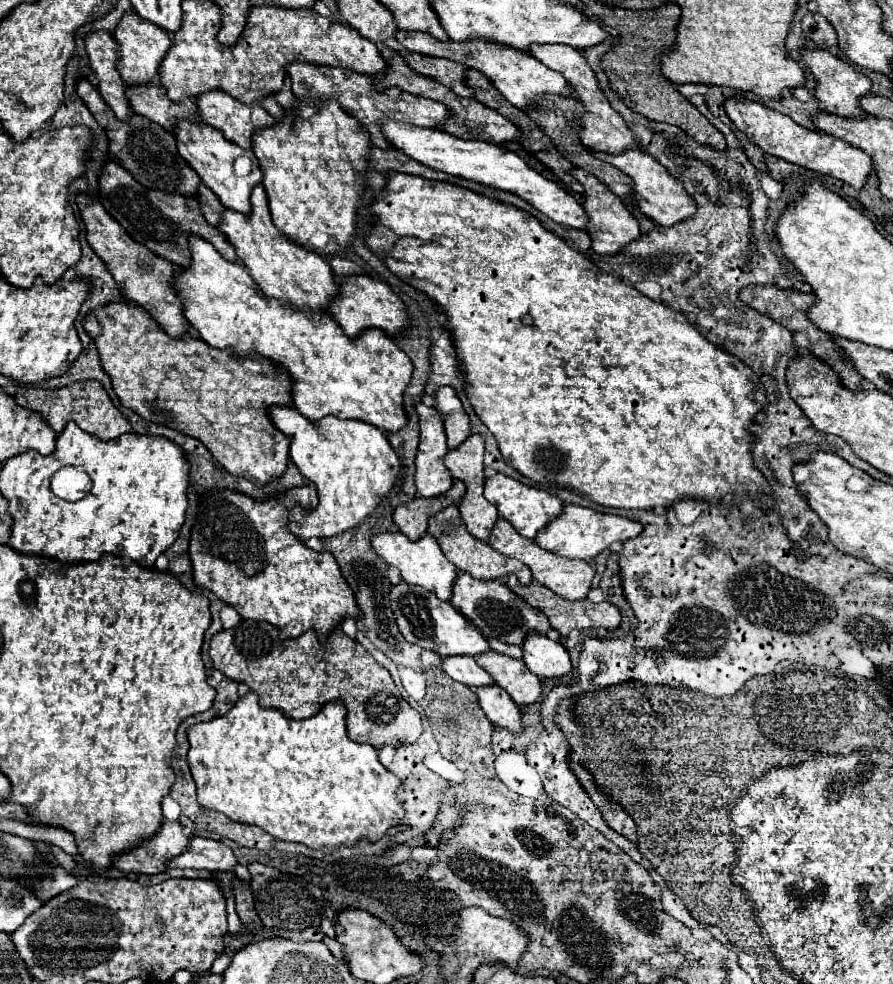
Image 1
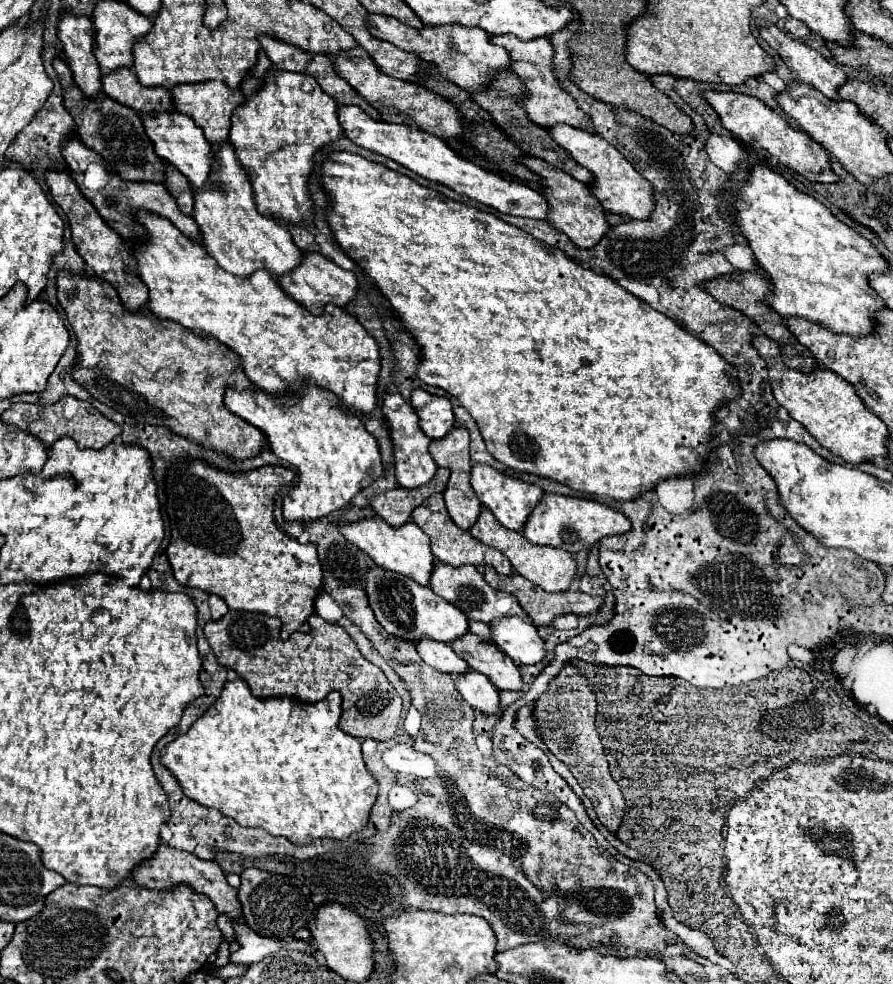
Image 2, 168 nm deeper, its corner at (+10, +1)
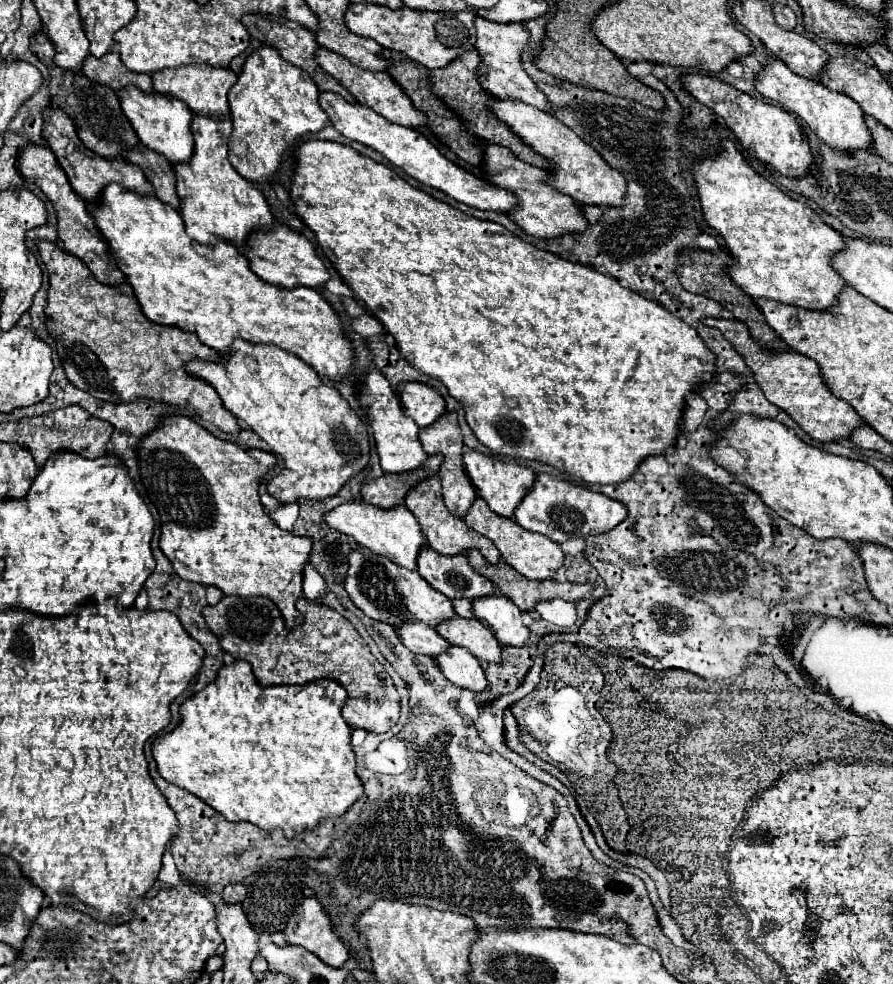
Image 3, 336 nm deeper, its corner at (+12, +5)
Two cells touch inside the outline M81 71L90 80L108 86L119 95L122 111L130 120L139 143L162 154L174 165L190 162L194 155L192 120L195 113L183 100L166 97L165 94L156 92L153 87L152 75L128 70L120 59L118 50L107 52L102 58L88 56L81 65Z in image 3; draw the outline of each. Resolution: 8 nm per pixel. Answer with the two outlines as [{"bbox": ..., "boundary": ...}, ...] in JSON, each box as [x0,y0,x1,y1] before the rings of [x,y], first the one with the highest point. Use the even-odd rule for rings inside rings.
[{"bbox":[81,50,155,94],"boundary":[[[118,50],[107,52],[102,58],[88,56],[81,65],[81,71],[90,80],[108,86],[117,94],[130,86],[135,86],[146,94],[155,92],[152,75],[128,70],[120,59]]]},{"bbox":[118,86,195,165],"boundary":[[[135,86],[124,88],[118,93],[124,115],[130,120],[139,143],[150,150],[162,154],[166,160],[176,165],[190,162],[194,155],[194,133],[192,133],[192,120],[195,113],[188,108],[183,100],[166,97],[165,94],[151,92],[143,93]]]}]

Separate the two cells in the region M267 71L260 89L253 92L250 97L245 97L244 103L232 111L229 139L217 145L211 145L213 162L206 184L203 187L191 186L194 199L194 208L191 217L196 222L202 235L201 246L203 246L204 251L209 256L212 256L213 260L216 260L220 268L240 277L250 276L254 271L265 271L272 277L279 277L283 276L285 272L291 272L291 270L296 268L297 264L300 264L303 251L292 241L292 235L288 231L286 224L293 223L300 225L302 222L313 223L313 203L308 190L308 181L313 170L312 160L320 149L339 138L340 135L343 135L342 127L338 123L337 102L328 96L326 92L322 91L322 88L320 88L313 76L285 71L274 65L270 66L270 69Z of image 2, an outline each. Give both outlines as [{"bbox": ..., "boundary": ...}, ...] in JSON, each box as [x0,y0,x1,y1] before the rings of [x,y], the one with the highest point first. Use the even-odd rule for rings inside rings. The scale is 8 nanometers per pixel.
[{"bbox":[229,65,343,224],"boundary":[[[274,65],[267,71],[260,89],[245,97],[244,103],[232,111],[229,140],[241,168],[249,178],[259,214],[273,216],[286,224],[312,224],[313,203],[308,190],[312,160],[320,149],[343,135],[338,123],[337,102],[322,91],[313,76],[285,71]]]},{"bbox":[191,140,303,277],"boundary":[[[231,140],[211,145],[213,162],[206,184],[191,186],[194,199],[192,218],[202,235],[204,251],[218,266],[233,275],[245,277],[254,271],[283,276],[300,264],[303,251],[292,241],[286,222],[259,214],[249,178],[240,166]]]}]

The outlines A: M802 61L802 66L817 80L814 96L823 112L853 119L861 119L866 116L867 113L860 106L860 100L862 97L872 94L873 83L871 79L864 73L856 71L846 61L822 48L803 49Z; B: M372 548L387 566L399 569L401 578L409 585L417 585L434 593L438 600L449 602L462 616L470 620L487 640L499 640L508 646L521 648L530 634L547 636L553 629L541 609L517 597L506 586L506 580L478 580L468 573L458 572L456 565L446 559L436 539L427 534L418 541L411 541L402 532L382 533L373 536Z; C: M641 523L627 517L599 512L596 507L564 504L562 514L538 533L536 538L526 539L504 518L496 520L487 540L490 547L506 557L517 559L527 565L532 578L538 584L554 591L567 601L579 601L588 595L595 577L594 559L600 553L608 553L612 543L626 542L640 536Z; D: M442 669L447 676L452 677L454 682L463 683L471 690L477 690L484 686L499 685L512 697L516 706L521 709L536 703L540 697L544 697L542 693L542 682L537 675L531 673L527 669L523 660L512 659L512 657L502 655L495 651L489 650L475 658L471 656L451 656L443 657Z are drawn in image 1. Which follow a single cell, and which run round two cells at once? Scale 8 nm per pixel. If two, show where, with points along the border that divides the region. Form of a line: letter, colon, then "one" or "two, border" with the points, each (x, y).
A: one
B: two, border (458, 572), (453, 583), (449, 601)
C: two, border (533, 540), (546, 550), (559, 556), (580, 558), (592, 564)
D: two, border (475, 658), (486, 671), (495, 683)

